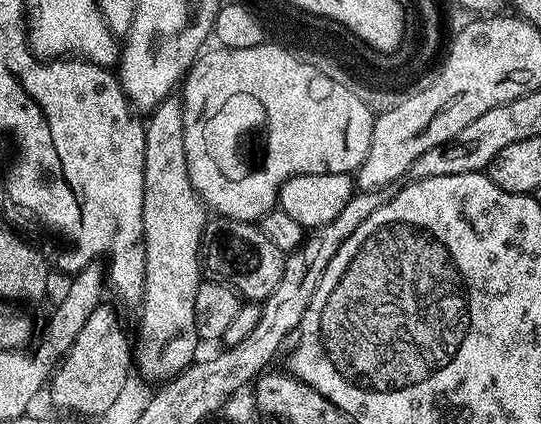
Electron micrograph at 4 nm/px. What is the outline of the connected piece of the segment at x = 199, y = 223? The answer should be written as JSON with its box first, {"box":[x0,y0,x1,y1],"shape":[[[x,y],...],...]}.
{"box":[134,98,206,381],"shape":[[[179,98],[163,99],[144,123],[146,149],[144,150],[144,200],[142,201],[142,221],[144,222],[144,248],[146,249],[146,277],[144,297],[140,311],[140,332],[134,335],[134,363],[148,379],[167,381],[179,371],[186,370],[197,358],[196,322],[194,321],[194,297],[202,282],[200,266],[200,238],[206,222],[206,208],[190,179],[190,169],[186,161],[186,137],[182,113],[184,104]]]}

